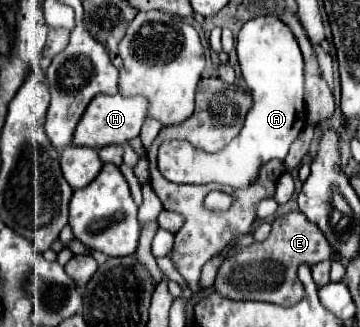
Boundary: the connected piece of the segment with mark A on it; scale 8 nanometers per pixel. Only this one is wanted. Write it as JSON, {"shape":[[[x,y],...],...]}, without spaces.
{"shape":[[[258,16],[248,20],[238,38],[236,54],[242,78],[252,94],[252,108],[246,114],[240,134],[218,154],[206,154],[188,142],[166,142],[158,150],[158,168],[162,176],[200,180],[200,184],[218,182],[222,186],[244,188],[254,182],[258,168],[274,158],[284,160],[290,144],[306,126],[304,110],[304,60],[290,28],[276,16]]]}

